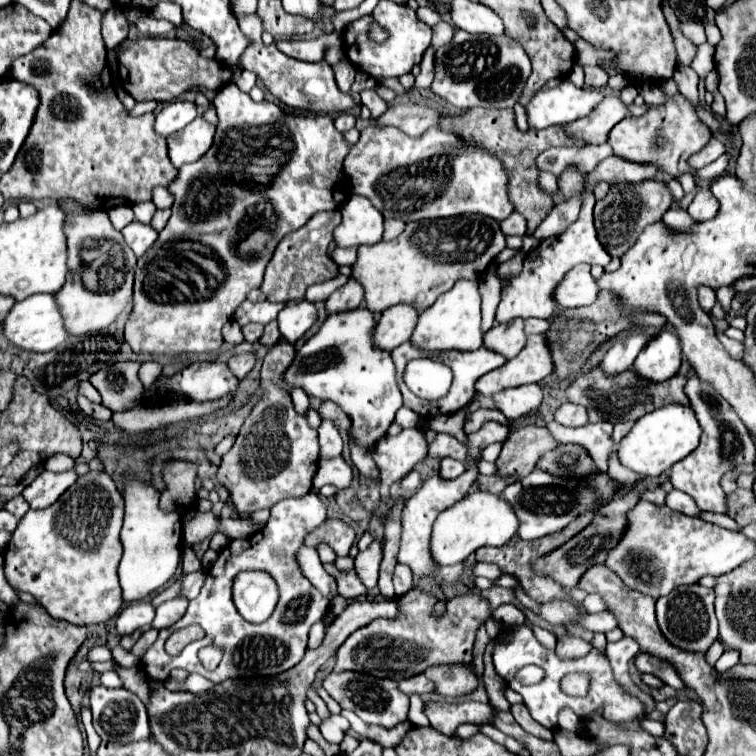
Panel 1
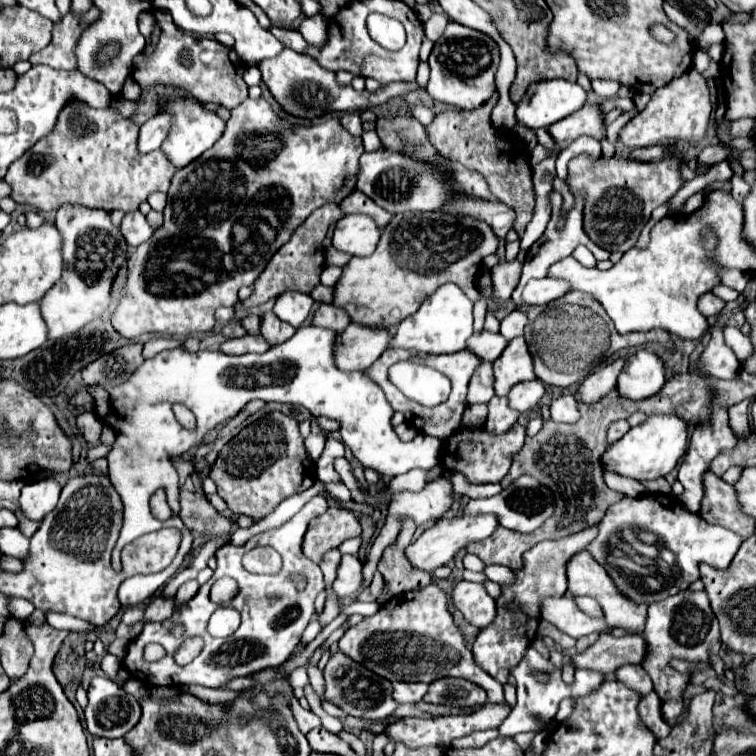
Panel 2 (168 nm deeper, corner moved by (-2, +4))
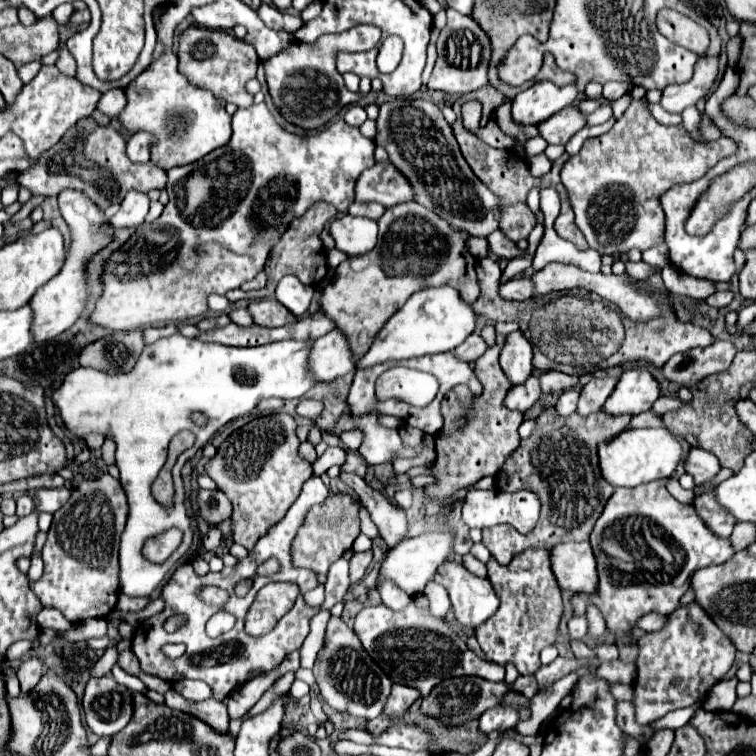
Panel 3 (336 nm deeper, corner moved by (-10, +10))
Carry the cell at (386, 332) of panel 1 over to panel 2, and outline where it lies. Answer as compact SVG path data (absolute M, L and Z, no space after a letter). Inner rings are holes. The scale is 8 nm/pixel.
M348 324L348 328L340 332L334 342L336 368L342 372L354 372L354 370L368 368L380 358L390 338L392 334L388 330Z

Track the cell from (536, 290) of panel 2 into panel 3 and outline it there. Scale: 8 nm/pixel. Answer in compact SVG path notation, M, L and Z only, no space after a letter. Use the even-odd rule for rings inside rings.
M512 278L500 286L500 296L506 300L528 300L534 296L534 282L530 278Z

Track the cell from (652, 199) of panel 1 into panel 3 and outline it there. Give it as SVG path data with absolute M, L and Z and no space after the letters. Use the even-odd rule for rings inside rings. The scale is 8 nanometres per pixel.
M634 100L622 114L622 118L616 120L610 132L584 142L582 150L564 164L560 178L568 190L572 210L576 214L576 226L584 234L588 246L598 250L602 256L612 252L622 252L624 256L632 248L646 250L660 244L664 230L664 214L658 198L662 198L662 194L670 190L670 186L702 178L712 166L716 166L718 160L736 154L736 150L738 144L726 136L716 142L698 144L690 138L682 124L662 126L646 110L646 100Z

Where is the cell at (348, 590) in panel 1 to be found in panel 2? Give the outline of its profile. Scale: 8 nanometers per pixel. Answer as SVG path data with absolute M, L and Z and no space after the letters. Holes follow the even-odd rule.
M346 554L342 556L338 576L334 580L334 592L338 594L338 598L346 598L358 594L360 588L362 588L362 562L358 560L358 556Z

